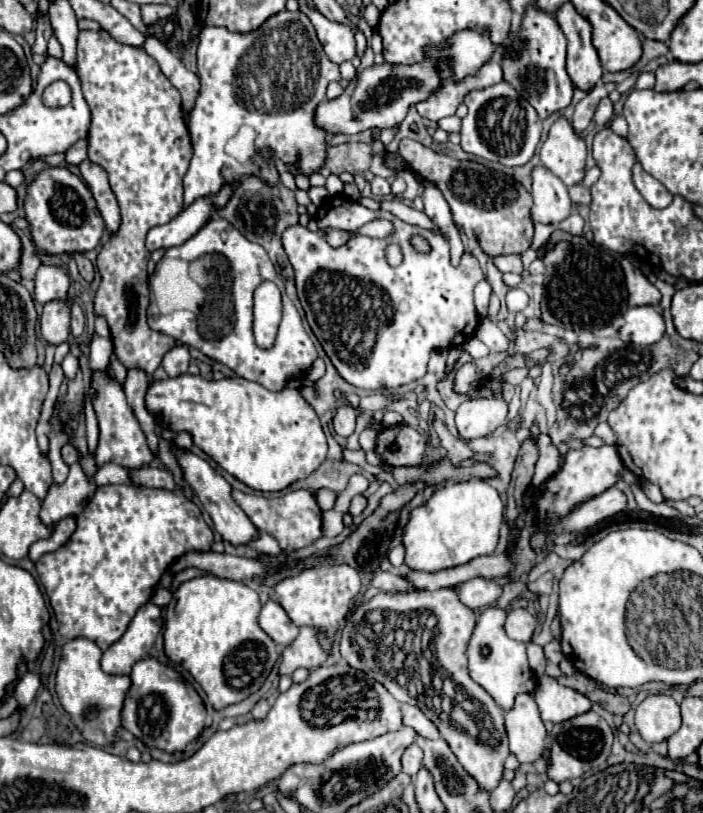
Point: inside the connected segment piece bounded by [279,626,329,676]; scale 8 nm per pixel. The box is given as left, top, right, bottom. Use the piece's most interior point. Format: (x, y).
(306, 652)

